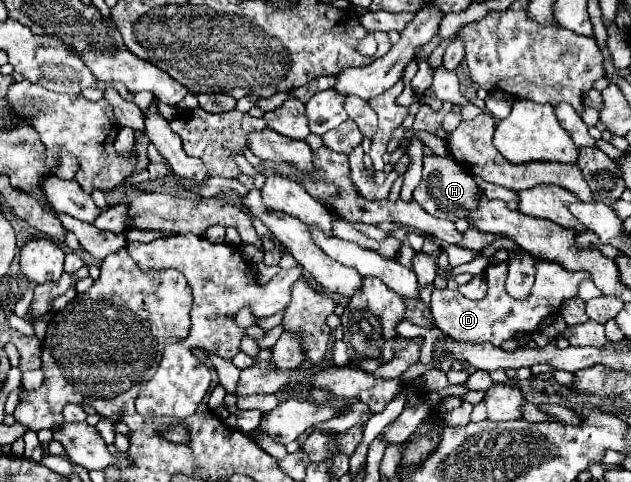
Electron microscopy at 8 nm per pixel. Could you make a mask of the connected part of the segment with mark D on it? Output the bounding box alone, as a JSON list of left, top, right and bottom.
[431,262,589,346]

